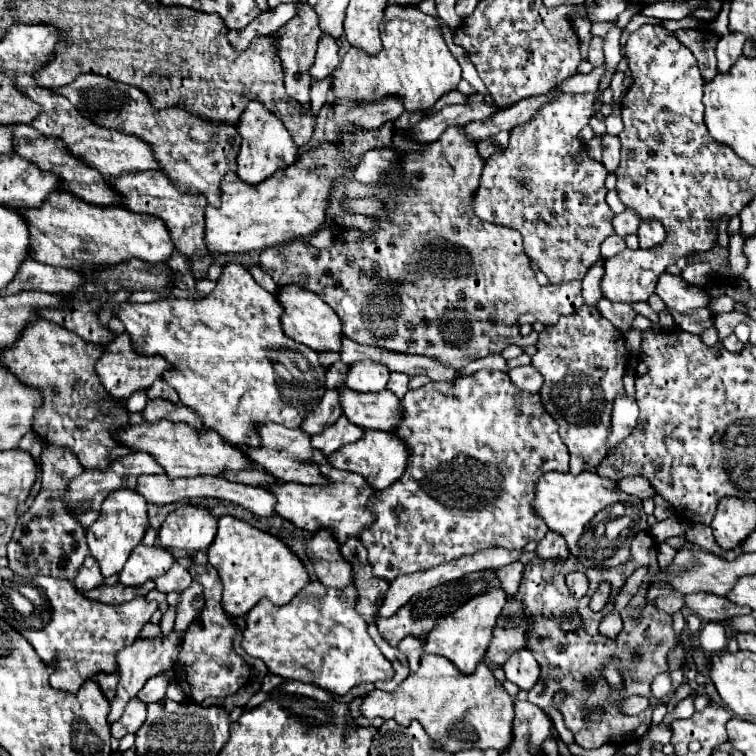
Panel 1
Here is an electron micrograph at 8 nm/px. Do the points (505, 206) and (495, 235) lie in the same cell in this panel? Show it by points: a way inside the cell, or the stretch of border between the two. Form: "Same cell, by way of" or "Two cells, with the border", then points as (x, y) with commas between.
Two cells, with the border (485, 162), (479, 189), (475, 192), (474, 200), (472, 201), (475, 214), (481, 220), (509, 227), (519, 232), (522, 236), (523, 250), (530, 262)

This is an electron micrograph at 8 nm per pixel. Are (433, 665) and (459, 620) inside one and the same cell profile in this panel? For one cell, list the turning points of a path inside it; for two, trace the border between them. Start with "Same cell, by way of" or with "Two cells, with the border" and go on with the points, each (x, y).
Two cells, with the border (424, 653), (443, 656), (444, 659), (450, 660), (455, 665), (456, 671), (464, 675), (473, 674), (477, 666), (483, 662)

